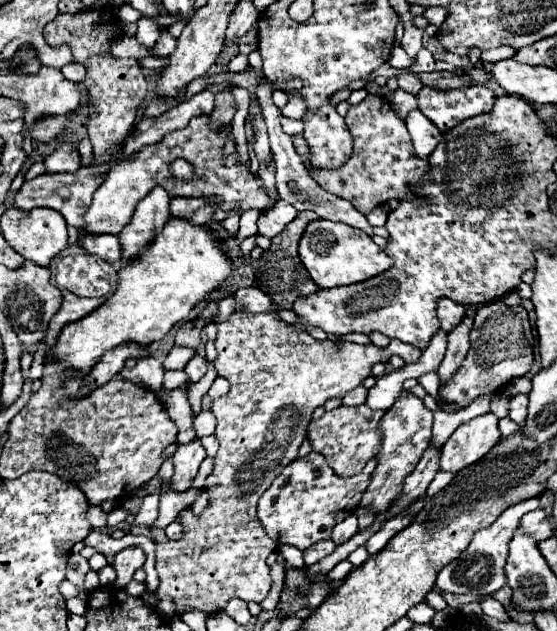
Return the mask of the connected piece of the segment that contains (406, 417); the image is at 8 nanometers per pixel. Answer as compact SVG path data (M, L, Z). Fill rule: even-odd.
M402 391L402 395L396 399L396 403L386 411L386 415L382 417L382 423L378 427L378 431L382 431L384 441L382 441L382 449L378 453L378 467L372 473L372 481L370 487L366 489L366 495L362 497L362 503L358 507L358 511L354 515L348 515L342 523L338 523L332 531L332 541L336 545L346 543L356 531L358 531L358 513L362 509L372 509L376 515L386 511L390 507L390 503L394 503L394 499L400 495L400 487L404 483L404 479L416 469L422 451L428 449L430 445L430 437L432 437L432 411L428 411L422 405L422 399L410 395L408 391Z

